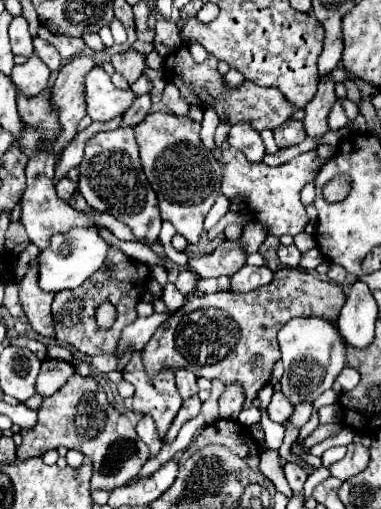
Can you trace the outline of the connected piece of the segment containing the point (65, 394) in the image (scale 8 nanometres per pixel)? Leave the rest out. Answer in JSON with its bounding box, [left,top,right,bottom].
[18,373,150,489]

